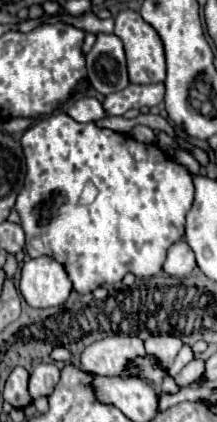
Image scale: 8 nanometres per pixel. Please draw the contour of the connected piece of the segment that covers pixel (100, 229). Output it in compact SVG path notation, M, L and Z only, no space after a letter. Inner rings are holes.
M58 112L56 116L48 116L48 118L42 118L38 122L34 122L20 138L20 146L22 146L22 154L26 158L26 178L24 178L24 186L22 190L18 192L18 198L16 198L16 212L20 216L20 226L24 228L26 232L26 254L30 258L36 258L36 256L52 256L54 260L58 260L64 270L68 272L68 278L72 282L72 290L78 292L78 294L90 294L94 292L98 286L102 284L116 284L120 282L128 272L132 272L136 278L148 278L148 276L154 276L162 270L164 266L164 260L166 260L166 252L168 248L178 242L178 240L184 240L184 216L186 212L190 210L192 206L192 200L194 200L194 184L192 184L192 176L190 172L174 162L172 158L168 158L156 144L144 144L144 142L138 142L134 140L130 134L120 134L120 132L114 132L114 130L108 130L108 128L100 128L96 126L94 122L88 122L88 124L80 124L76 122L74 118L70 118L66 112ZM76 174L82 174L84 180L90 180L96 188L98 188L98 196L92 204L88 206L82 206L78 200L80 196L72 196L72 194L58 194L58 188L76 188Z

